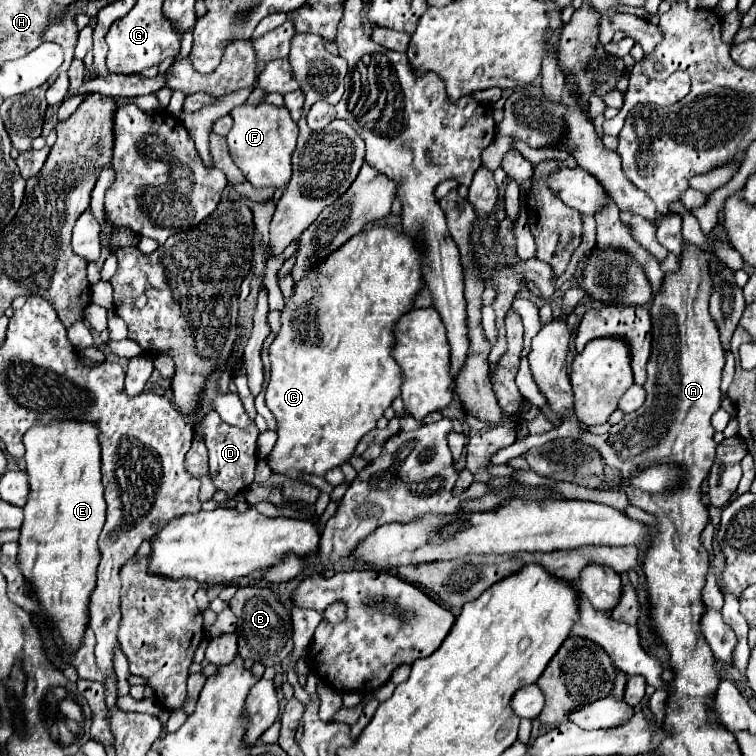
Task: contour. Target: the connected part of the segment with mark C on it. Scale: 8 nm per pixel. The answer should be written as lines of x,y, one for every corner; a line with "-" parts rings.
370,225
368,229
362,231
362,235
354,235
348,243
344,243
344,247
340,247
336,253
332,253
322,265
314,267
308,277
304,277
300,283
294,285
294,295
286,301
286,307
282,309
282,327
280,333
276,337
276,341
270,345
270,361
272,361
272,381
268,385
266,391
266,405
272,411
272,415
276,417
276,433
278,433
278,441
272,449
272,455
268,459
268,465
272,469
272,473
278,475
286,475
294,481
300,479
300,475
308,473
308,475
318,475
324,477
326,471
340,467
342,463
346,463
352,455
354,449
358,445
358,441
376,427
376,421
384,415
384,409
390,407
392,399
398,397
400,393
400,379
402,379
402,371
398,367
398,363
392,359
390,349
394,343
394,325
398,321
398,317
402,317
406,311
412,309
414,297
416,293
422,289
422,271
420,271
420,263
418,263
418,245
412,237
406,237
390,227
380,227
380,225

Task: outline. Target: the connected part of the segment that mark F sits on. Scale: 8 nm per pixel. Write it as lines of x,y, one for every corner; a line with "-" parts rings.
270,103
240,105
230,113
230,117
234,119
234,125
226,135
226,141
234,163
240,167
246,179
254,187
284,187
292,177
290,159
298,137
298,125
288,115
288,109

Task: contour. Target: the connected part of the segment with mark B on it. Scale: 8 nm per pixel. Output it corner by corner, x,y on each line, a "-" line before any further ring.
242,587
232,597
228,607
238,619
236,635
238,655
242,659
252,659
254,663
262,663
264,667
274,667
292,653
292,619
270,587

